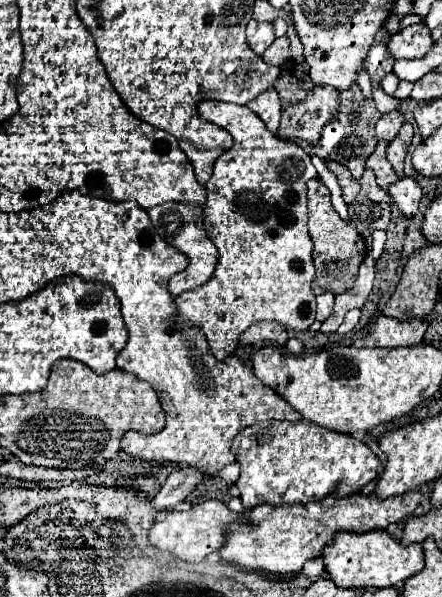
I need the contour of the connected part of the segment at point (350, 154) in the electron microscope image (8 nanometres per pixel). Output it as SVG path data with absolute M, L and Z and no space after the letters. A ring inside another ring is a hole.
M351 86L347 92L341 94L341 106L339 106L339 116L337 122L341 122L343 126L343 138L335 148L329 148L325 144L317 144L315 152L323 158L323 160L335 160L339 164L343 164L345 168L349 168L349 172L353 174L355 180L361 180L363 170L365 170L365 160L367 156L375 150L377 140L375 140L375 124L381 118L379 110L375 108L373 100L365 100L363 92L359 86Z

